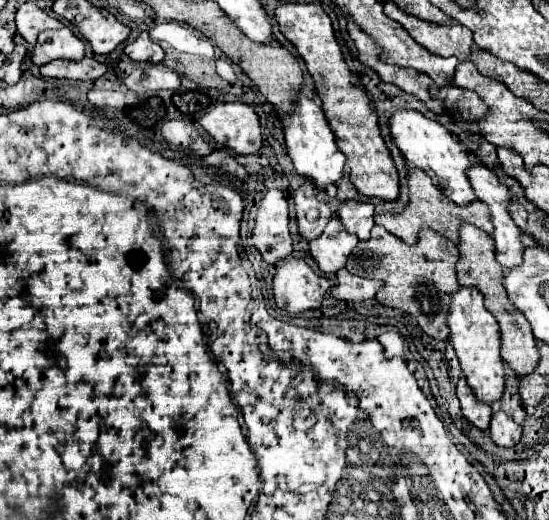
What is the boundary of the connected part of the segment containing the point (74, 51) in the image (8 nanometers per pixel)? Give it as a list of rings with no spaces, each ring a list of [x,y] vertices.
[[[62,27],[58,31],[42,31],[38,35],[38,43],[32,53],[32,61],[38,67],[54,59],[80,61],[82,57],[84,57],[84,43],[68,27]]]

